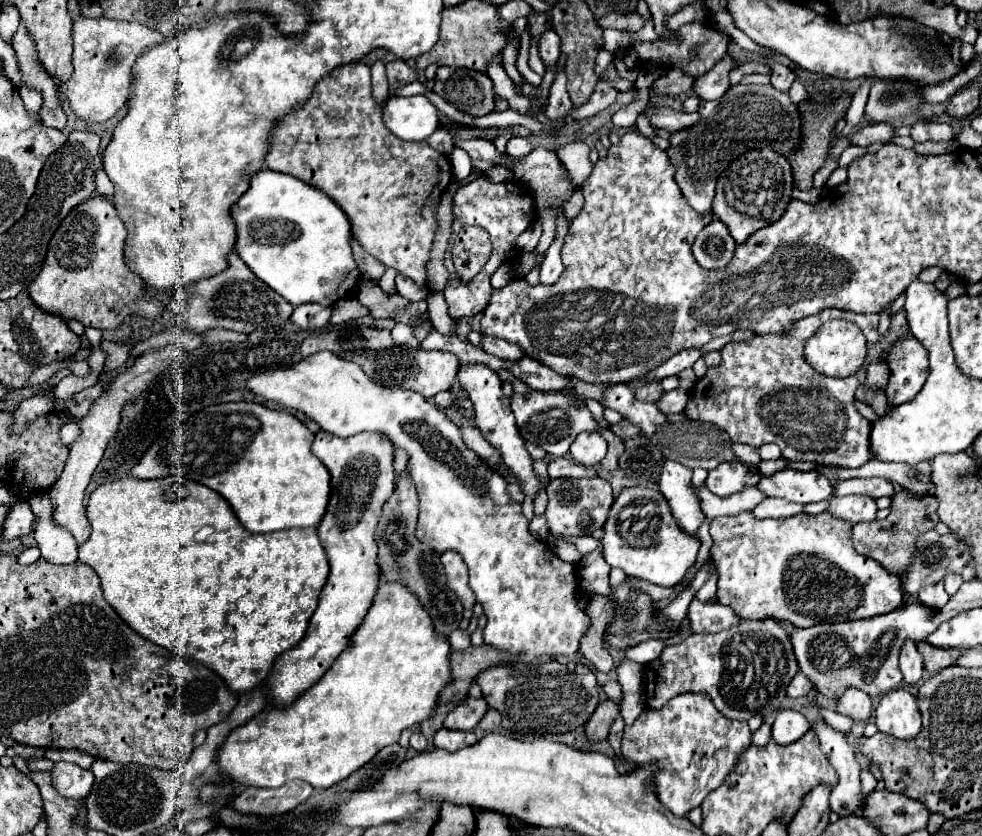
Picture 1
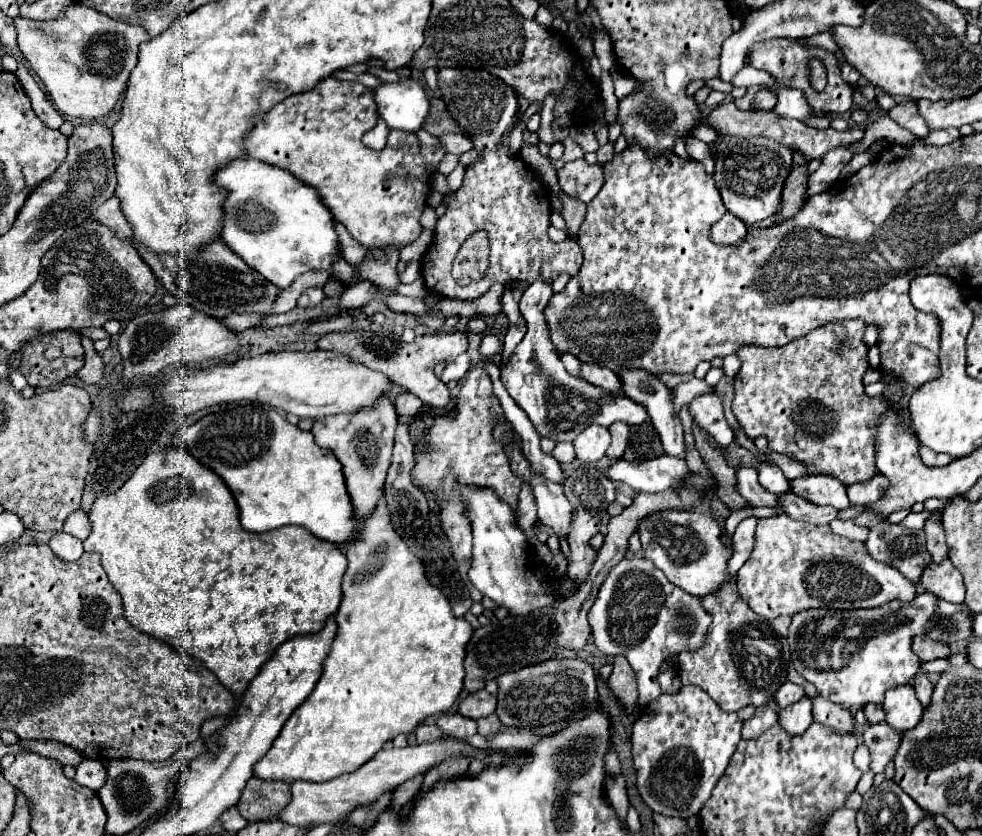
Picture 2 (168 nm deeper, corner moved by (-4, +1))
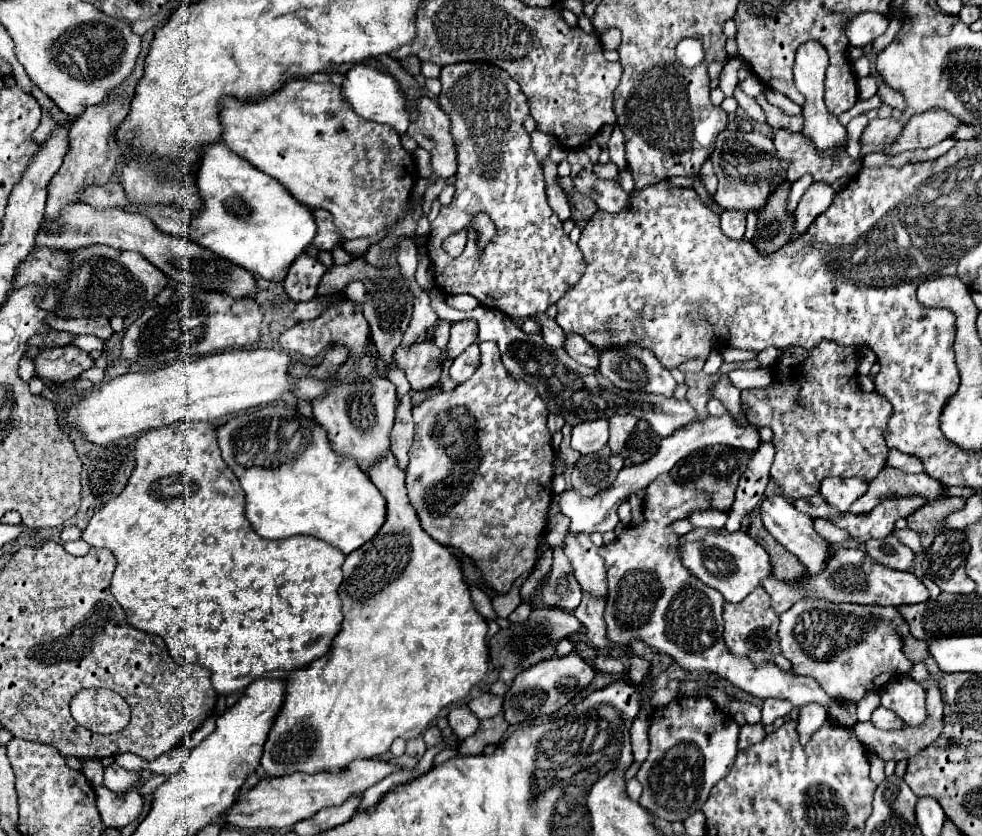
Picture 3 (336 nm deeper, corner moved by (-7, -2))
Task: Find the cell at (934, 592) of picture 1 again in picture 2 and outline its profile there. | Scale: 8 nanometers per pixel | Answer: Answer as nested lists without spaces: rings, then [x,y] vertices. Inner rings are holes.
[[[946,557],[942,563],[930,561],[924,567],[924,573],[920,577],[920,583],[926,591],[934,593],[936,597],[950,601],[950,603],[962,603],[964,601],[964,581],[960,571],[950,563]]]

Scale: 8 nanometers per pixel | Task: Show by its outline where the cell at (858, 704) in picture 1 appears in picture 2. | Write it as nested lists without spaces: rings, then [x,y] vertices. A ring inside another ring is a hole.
[[[866,705],[864,713],[866,713],[868,723],[884,723],[884,709],[882,709],[882,705]]]

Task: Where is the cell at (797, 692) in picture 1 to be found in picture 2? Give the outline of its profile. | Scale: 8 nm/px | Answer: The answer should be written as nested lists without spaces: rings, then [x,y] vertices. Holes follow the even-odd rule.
[[[790,681],[780,685],[780,689],[774,695],[774,701],[776,701],[778,709],[784,709],[784,707],[788,707],[788,705],[800,701],[800,699],[804,699],[804,689],[796,683],[790,683]]]

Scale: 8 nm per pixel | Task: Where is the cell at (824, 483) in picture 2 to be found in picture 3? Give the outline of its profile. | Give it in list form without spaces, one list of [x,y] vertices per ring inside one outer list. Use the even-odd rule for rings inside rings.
[[[827,478],[819,486],[819,494],[839,512],[847,512],[851,504],[867,490],[867,484],[859,484],[859,480],[839,480]]]

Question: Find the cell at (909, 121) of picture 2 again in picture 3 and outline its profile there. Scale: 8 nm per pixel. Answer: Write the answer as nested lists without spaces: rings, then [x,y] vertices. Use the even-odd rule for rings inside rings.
[[[879,80],[879,92],[877,94],[881,96],[881,102],[887,104],[887,106],[891,106],[893,110],[899,110],[899,112],[905,112],[907,110],[905,98],[899,92],[895,92],[893,88],[887,88],[887,84],[883,84],[881,80]]]

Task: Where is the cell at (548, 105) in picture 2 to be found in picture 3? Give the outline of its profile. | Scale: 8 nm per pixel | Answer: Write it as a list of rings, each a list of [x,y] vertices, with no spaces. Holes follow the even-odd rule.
[[[535,130],[535,132],[531,134],[531,140],[535,140],[533,148],[535,148],[535,154],[539,156],[539,160],[541,160],[541,162],[549,156],[549,150],[551,150],[553,146],[557,146],[557,144],[559,144],[555,136],[545,134],[545,132],[541,132],[541,130]]]

